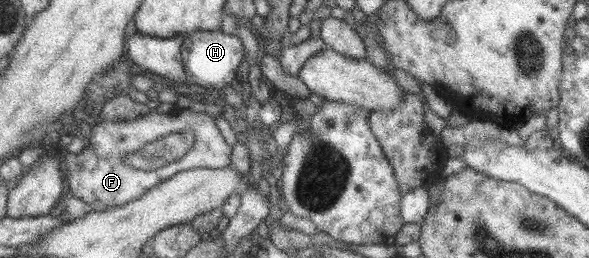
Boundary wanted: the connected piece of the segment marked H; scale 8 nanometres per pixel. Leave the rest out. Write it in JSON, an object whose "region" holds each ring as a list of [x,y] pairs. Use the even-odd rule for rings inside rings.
{"region":[[[223,30],[193,31],[183,40],[182,57],[185,58],[187,72],[191,76],[197,77],[197,84],[207,87],[211,81],[211,86],[217,86],[219,82],[215,82],[215,80],[221,80],[221,78],[229,80],[229,78],[236,77],[241,62],[245,60],[245,46],[243,46],[241,38],[234,33],[226,33]]]}

